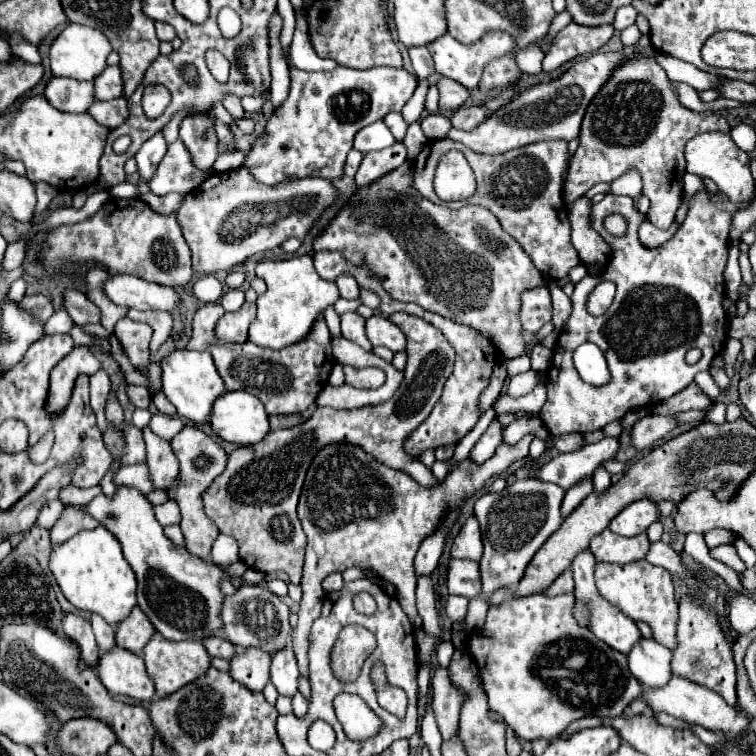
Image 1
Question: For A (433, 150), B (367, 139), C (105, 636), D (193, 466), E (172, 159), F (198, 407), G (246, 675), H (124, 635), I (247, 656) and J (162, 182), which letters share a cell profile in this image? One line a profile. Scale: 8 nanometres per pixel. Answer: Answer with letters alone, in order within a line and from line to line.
A
B
C
D
E J
F
G I
H

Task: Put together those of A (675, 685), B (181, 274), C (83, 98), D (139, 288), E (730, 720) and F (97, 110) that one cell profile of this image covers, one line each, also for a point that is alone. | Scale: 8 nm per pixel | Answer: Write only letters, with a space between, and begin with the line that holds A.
A E
B
C
D
F

